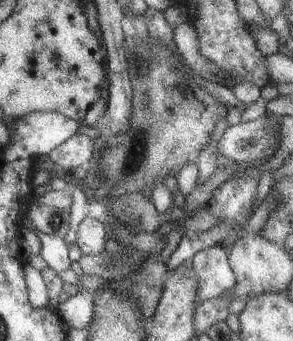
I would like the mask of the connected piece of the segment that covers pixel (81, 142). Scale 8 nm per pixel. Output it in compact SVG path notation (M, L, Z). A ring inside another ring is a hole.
M75 133L55 147L46 158L63 171L73 172L78 166L87 166L92 150L92 139Z

